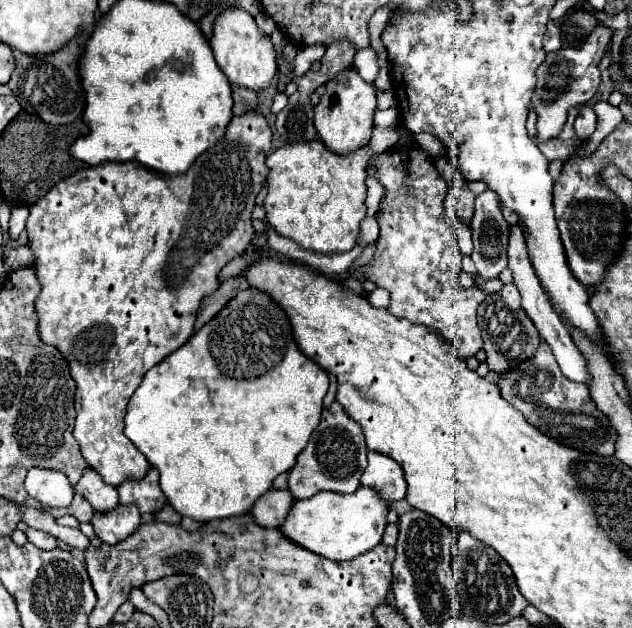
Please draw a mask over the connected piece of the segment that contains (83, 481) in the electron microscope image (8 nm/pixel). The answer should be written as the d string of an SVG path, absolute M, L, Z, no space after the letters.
M87 469L83 473L83 477L79 479L79 483L75 485L75 491L81 493L95 511L113 511L119 505L119 497L117 497L117 489L103 483L101 475L95 469Z

